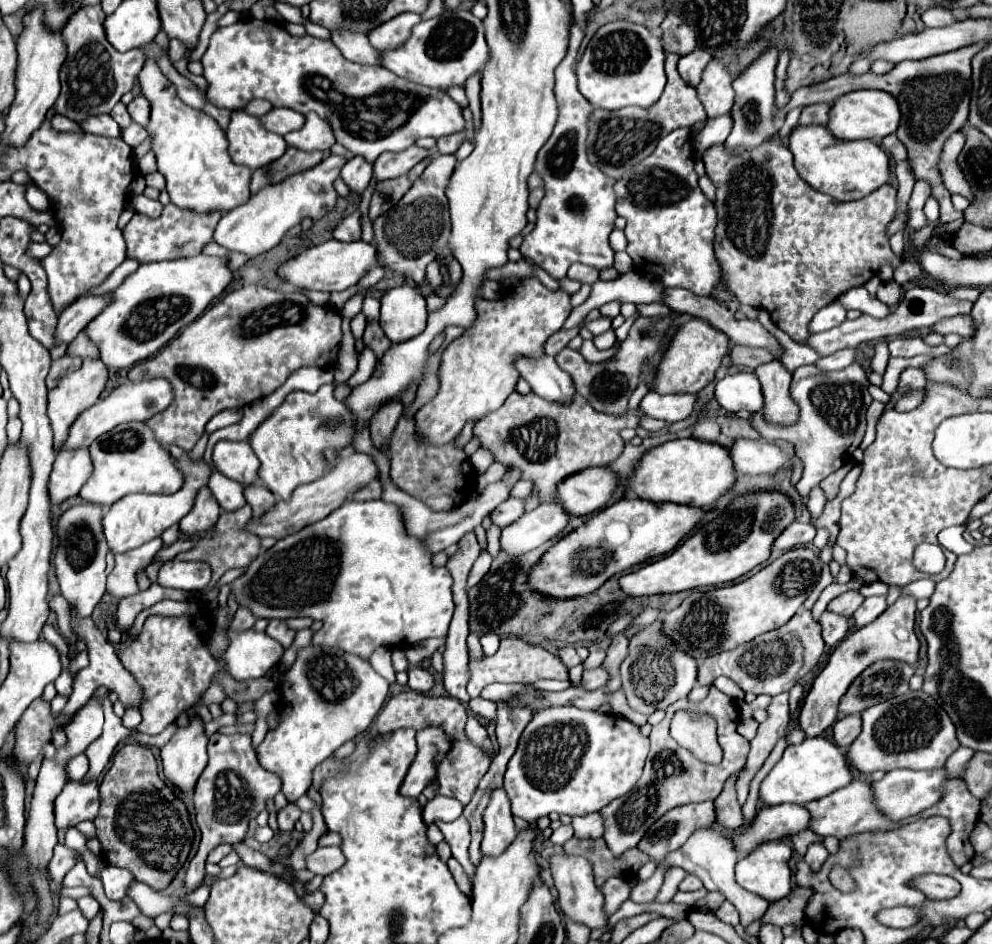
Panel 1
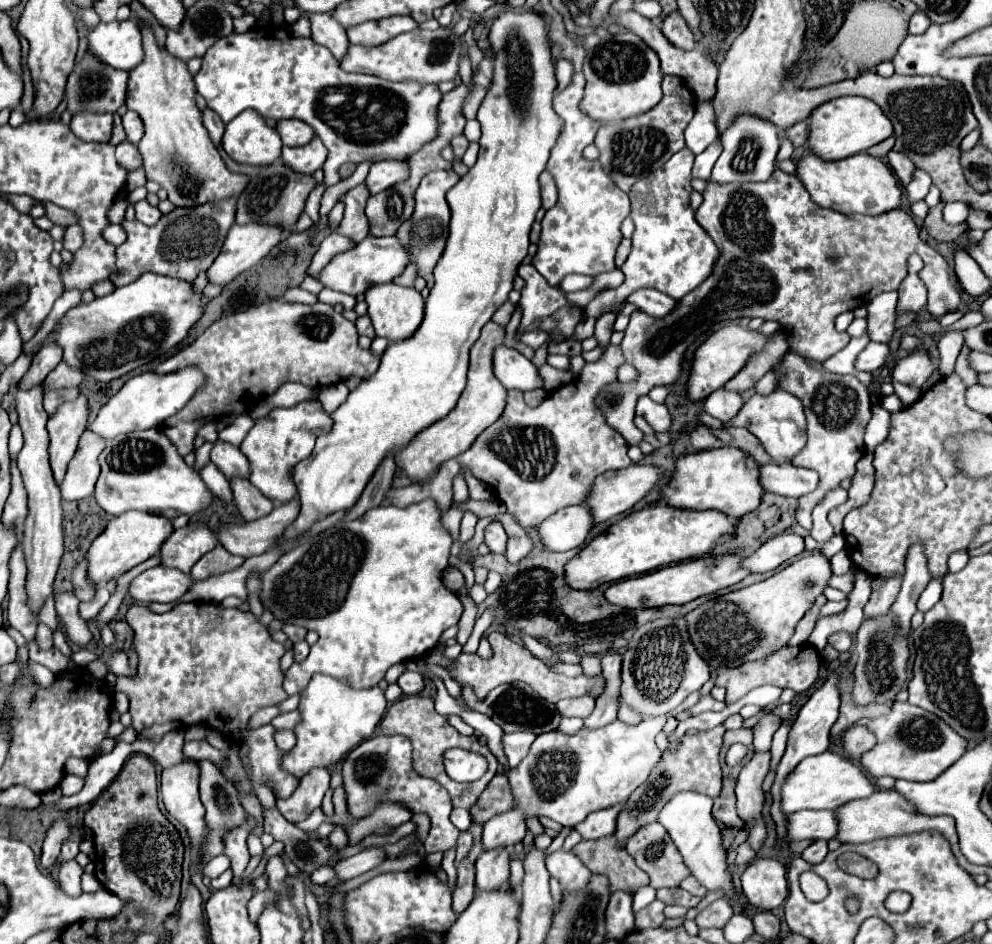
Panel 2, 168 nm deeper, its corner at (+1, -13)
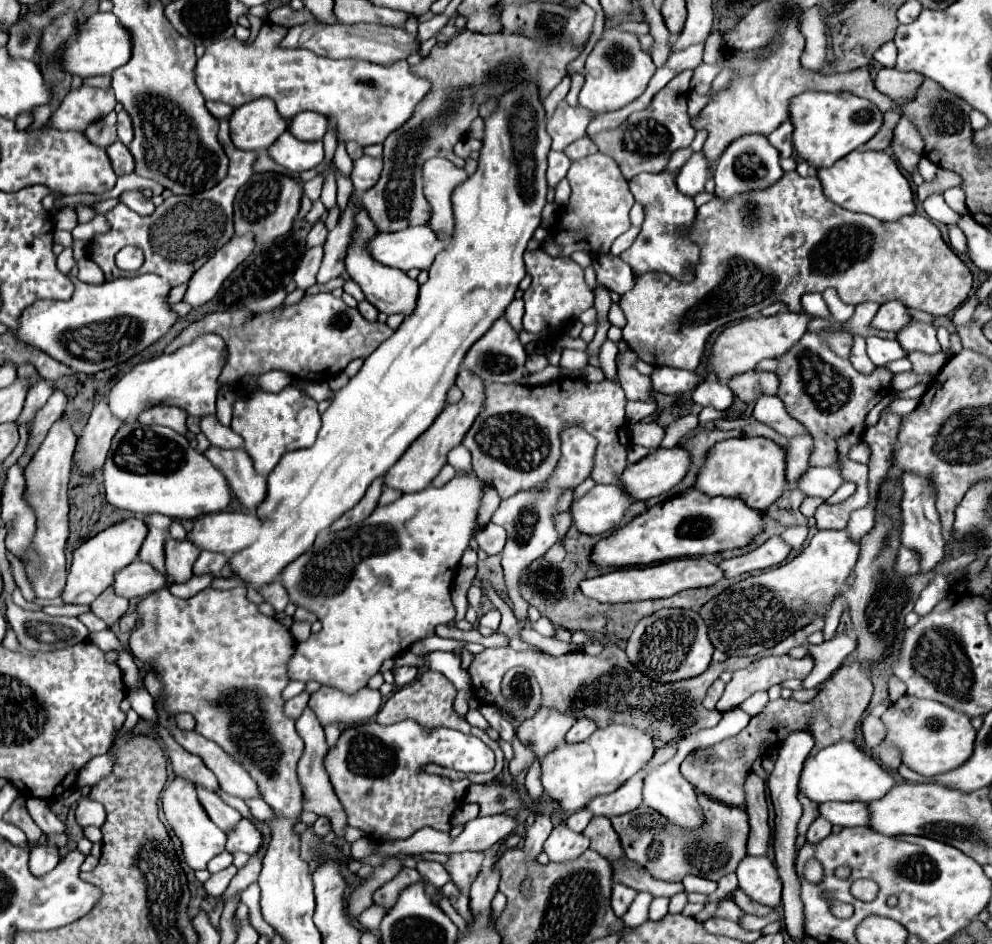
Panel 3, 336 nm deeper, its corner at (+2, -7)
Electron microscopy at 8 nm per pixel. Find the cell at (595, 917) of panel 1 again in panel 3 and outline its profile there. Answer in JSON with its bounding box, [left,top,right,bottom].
[545,824,589,862]

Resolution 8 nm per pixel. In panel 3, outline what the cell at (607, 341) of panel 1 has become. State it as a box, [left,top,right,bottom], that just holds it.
[560,349,588,371]

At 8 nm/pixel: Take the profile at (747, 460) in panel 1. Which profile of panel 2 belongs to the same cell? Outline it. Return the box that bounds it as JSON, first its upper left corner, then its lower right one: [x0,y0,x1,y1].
[760,464,818,498]

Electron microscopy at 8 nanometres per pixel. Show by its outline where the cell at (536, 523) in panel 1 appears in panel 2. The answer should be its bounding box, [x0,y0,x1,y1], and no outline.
[538,504,594,552]

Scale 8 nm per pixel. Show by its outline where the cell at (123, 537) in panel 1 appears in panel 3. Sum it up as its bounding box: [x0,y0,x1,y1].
[61,516,147,604]

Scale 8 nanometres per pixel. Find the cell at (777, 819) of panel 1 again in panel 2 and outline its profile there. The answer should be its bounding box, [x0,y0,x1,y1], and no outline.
[788,810,838,840]

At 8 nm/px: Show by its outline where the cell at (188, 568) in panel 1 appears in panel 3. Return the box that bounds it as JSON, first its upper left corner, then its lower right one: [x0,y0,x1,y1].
[115,562,167,598]

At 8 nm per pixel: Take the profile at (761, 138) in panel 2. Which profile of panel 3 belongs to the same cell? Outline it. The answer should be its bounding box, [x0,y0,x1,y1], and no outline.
[713,134,783,198]

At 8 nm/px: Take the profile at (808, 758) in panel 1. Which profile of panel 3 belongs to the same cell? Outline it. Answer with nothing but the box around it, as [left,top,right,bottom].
[799,742,895,802]

